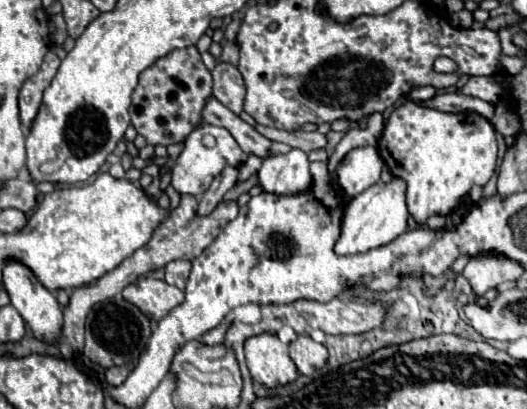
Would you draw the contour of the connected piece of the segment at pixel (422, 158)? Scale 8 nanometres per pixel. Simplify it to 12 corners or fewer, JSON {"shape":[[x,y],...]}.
{"shape":[[407,101],[379,155],[423,225],[497,165],[493,125]]}

